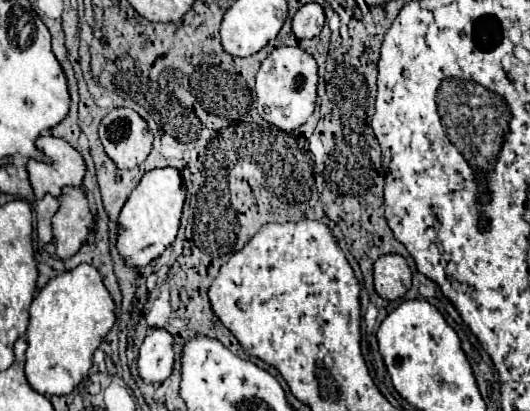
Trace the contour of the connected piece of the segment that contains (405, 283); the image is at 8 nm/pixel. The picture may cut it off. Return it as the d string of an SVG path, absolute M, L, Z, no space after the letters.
M398 254L380 256L374 264L374 284L378 296L384 300L402 298L412 286L412 272L408 262Z

